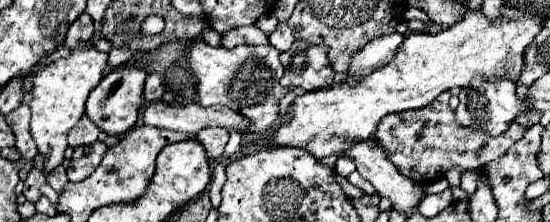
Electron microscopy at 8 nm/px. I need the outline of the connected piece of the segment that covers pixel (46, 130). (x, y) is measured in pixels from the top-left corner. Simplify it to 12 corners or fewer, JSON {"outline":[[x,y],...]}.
{"outline":[[78,45],[32,79],[30,133],[50,173],[104,77]]}

